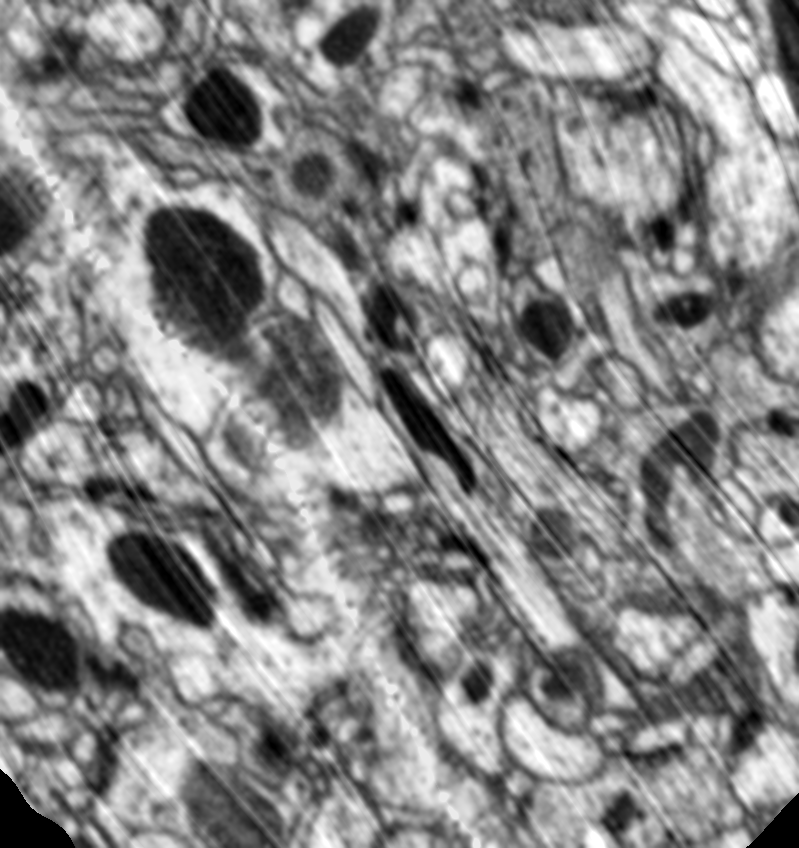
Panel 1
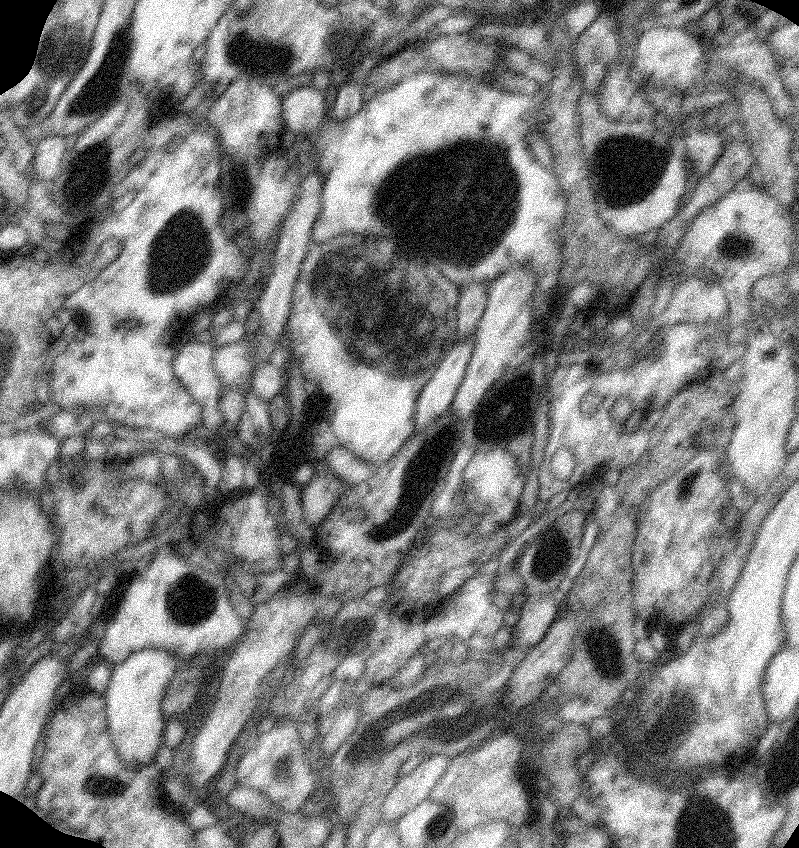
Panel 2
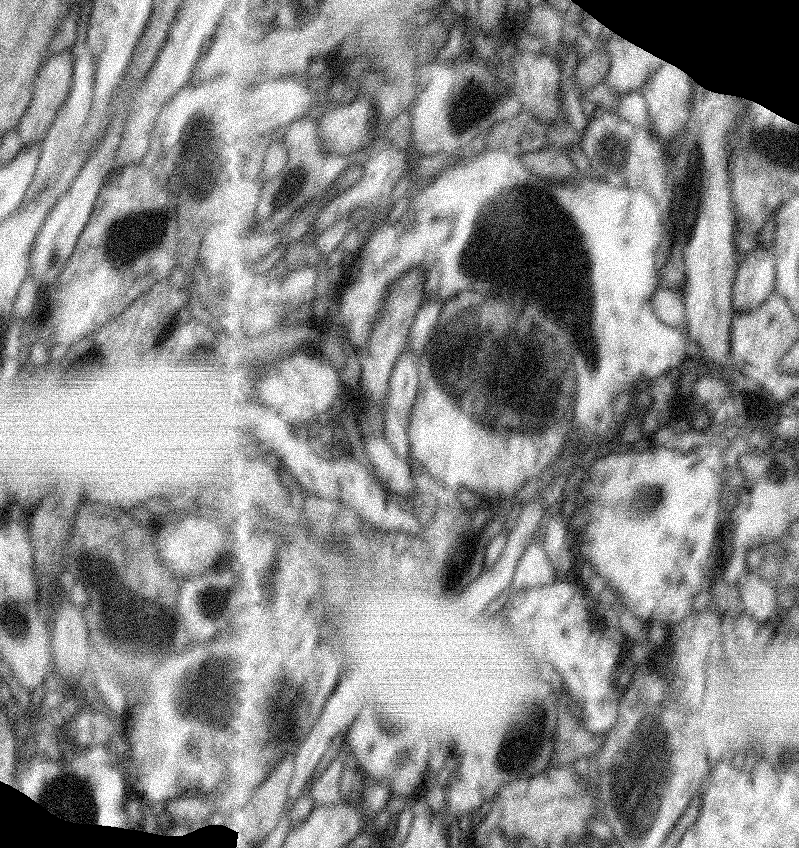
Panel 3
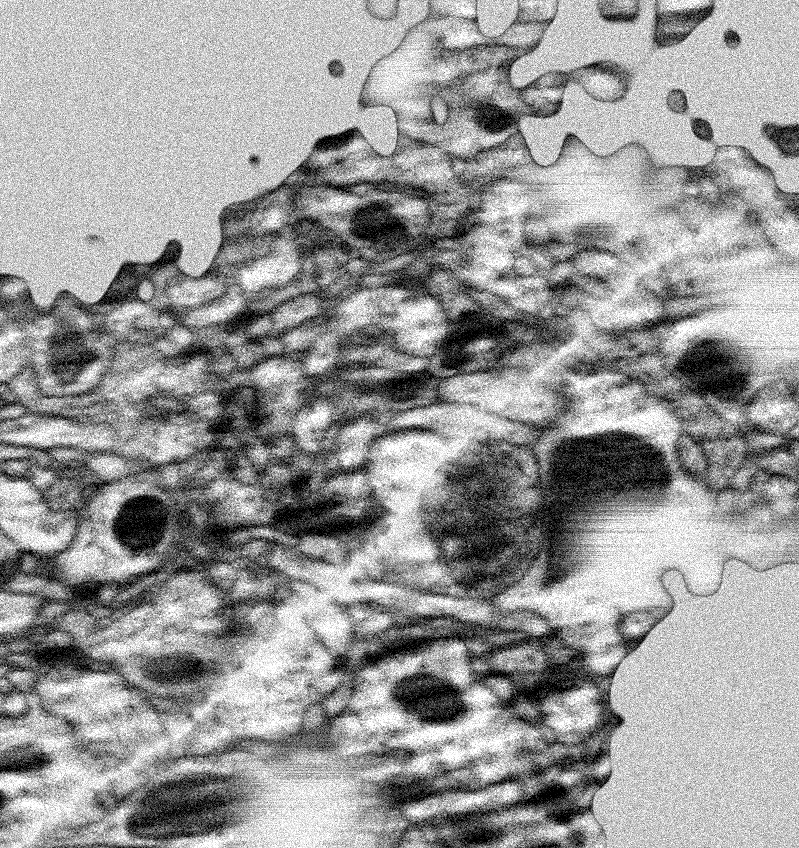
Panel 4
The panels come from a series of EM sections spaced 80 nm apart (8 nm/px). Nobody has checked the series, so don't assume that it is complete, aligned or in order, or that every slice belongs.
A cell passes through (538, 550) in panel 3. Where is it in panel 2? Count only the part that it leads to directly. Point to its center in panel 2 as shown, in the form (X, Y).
(194, 372)

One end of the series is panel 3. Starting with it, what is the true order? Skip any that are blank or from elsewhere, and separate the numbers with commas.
3, 4, 2, 1

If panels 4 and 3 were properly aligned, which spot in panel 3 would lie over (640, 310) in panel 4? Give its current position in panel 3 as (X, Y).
(383, 156)

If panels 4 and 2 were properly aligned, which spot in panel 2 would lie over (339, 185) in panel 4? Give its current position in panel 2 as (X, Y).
(561, 603)

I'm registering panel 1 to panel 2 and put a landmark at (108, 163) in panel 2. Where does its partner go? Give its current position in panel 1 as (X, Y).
(28, 620)

